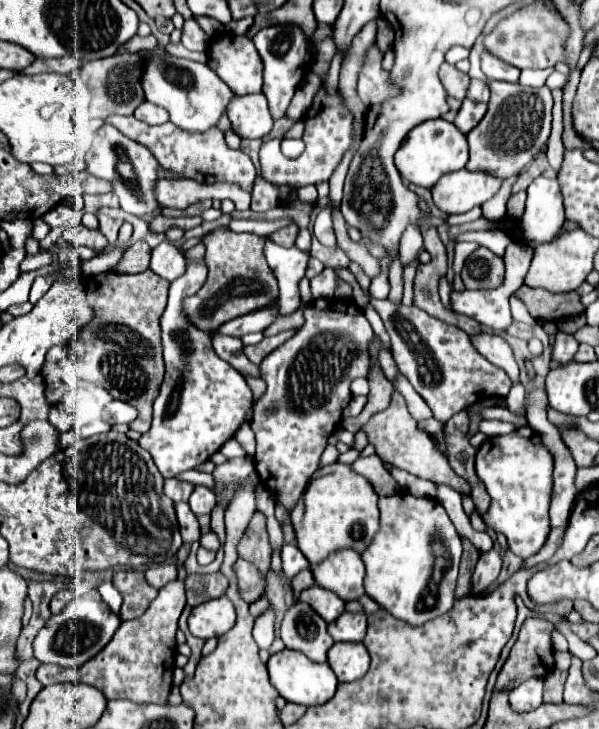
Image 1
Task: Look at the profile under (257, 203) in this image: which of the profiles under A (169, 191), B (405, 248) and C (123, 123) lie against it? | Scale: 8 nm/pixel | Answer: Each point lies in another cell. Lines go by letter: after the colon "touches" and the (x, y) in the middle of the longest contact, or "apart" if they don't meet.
A: touches (250, 201)
B: apart
C: touches (253, 185)

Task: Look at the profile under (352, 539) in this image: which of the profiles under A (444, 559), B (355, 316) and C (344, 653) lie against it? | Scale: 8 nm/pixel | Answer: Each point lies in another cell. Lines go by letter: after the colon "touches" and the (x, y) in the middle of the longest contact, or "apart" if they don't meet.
A: touches (379, 526)
B: touches (308, 482)
C: apart

